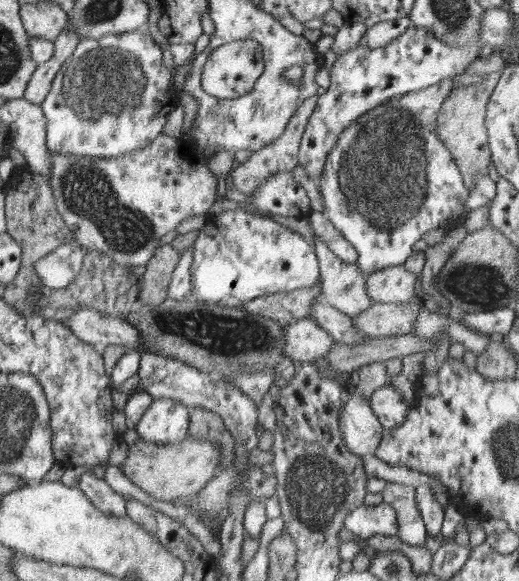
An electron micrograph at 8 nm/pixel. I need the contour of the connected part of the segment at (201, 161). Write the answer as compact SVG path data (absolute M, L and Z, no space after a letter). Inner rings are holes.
M160 133L145 148L110 160L55 151L49 154L50 163L43 173L51 176L48 181L57 210L74 239L35 263L35 272L46 289L61 290L72 284L88 250L105 253L121 266L147 265L166 233L188 217L207 215L217 196L218 176L210 172L208 158L194 142L183 138Z

